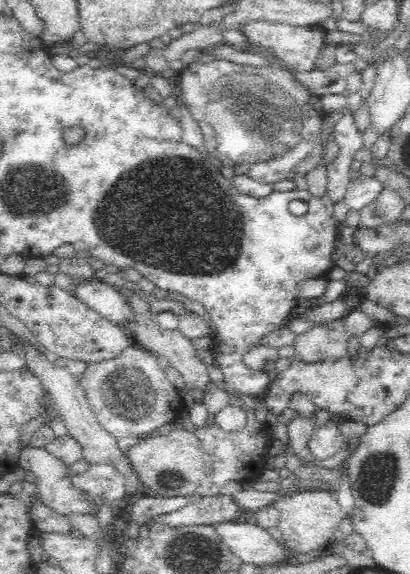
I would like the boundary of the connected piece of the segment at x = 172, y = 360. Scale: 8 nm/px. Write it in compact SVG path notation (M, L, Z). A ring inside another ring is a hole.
M117 284L117 289L121 289L123 294L129 297L129 303L131 303L133 318L137 321L138 328L132 335L135 345L141 346L146 351L151 353L161 354L165 357L165 360L169 362L169 366L176 368L184 380L184 386L189 396L192 396L197 401L202 401L205 392L207 392L207 386L211 384L211 378L209 378L209 370L207 366L195 355L195 346L191 342L190 338L187 338L179 329L177 330L163 330L154 319L154 315L150 314L148 304L145 297L141 294L137 294L134 291L128 290L122 287L121 284Z

